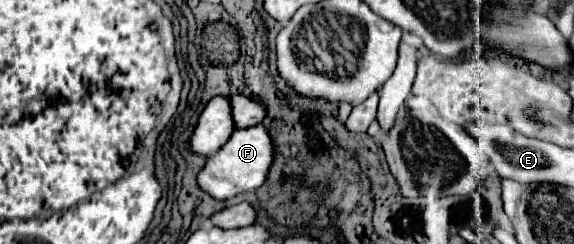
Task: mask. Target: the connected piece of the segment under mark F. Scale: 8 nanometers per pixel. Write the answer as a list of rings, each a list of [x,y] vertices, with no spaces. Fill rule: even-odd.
[[[255,125],[249,129],[235,129],[227,143],[205,163],[197,175],[197,185],[201,191],[209,193],[213,199],[231,199],[245,191],[255,191],[263,185],[269,165],[273,161],[273,145],[265,127]]]

